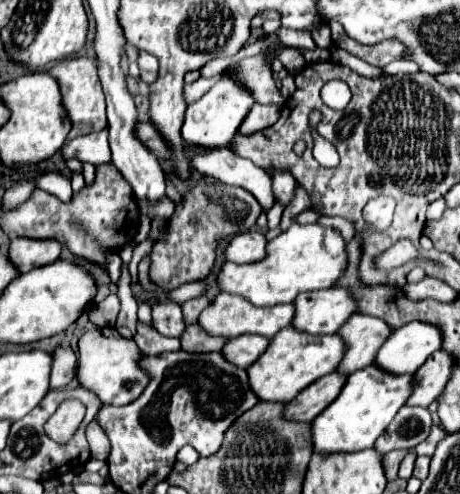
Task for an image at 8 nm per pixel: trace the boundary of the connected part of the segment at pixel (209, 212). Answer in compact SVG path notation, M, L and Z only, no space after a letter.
M214 178L200 180L192 190L186 190L182 200L176 204L176 210L166 224L166 236L158 242L152 242L150 238L146 238L134 246L134 254L128 264L132 274L132 284L136 284L136 278L138 278L138 272L136 272L138 262L146 258L150 250L152 250L150 278L162 290L174 290L184 282L196 282L206 278L216 264L216 258L208 258L208 244L216 244L218 240L226 236L252 230L256 226L260 212L262 212L262 206L244 188L226 186Z

